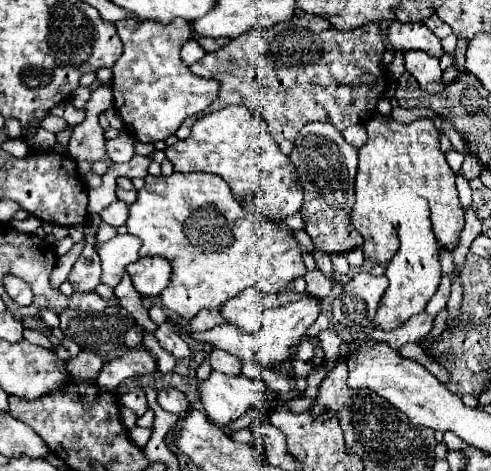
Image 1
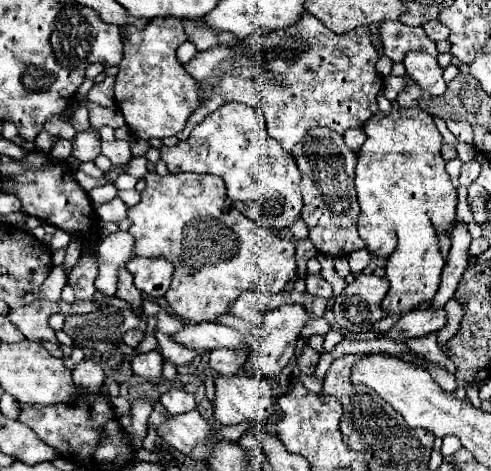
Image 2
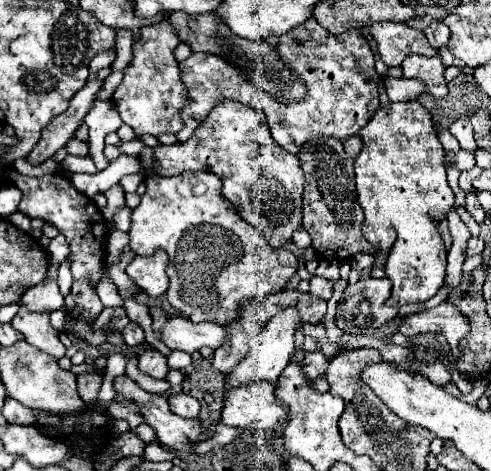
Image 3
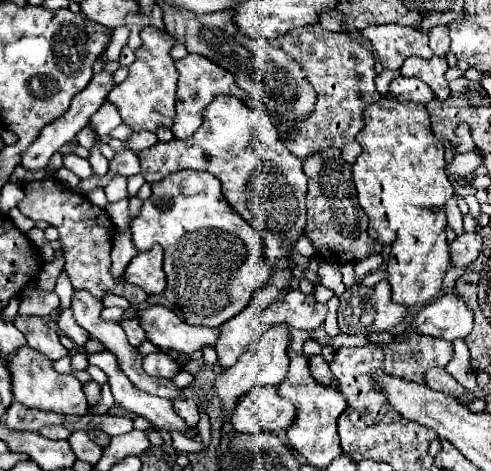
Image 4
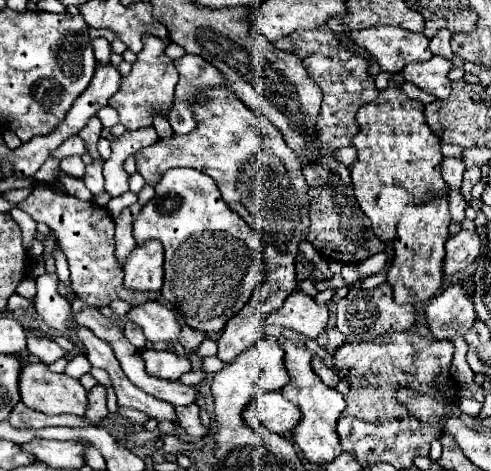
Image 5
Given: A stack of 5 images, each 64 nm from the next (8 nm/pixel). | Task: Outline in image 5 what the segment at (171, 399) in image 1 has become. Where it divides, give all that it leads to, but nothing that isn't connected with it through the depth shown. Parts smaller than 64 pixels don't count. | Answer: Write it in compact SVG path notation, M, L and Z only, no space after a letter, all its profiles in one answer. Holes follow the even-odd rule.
M190 404L190 406L176 406L176 416L180 422L180 428L192 436L192 438L202 438L206 436L208 428L202 424L200 420L200 408L198 404Z

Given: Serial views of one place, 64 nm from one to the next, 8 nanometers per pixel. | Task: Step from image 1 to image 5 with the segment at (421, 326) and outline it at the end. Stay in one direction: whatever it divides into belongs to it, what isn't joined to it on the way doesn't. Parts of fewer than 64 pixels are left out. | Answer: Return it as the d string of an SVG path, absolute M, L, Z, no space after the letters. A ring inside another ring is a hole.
M460 282L450 284L448 288L444 288L438 296L434 296L430 300L430 304L426 306L426 318L428 318L428 326L430 332L438 338L438 340L452 340L458 334L466 334L472 324L474 324L474 304L468 296L468 292L464 290L464 286Z

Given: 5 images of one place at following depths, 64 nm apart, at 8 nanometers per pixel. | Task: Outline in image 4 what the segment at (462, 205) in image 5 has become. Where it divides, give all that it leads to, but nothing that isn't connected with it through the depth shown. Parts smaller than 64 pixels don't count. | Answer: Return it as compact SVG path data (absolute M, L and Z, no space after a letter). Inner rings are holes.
M452 196L448 200L448 206L446 206L446 214L448 214L448 226L452 226L456 230L456 234L462 234L464 228L462 228L462 212L458 208L458 202L456 202L456 196Z

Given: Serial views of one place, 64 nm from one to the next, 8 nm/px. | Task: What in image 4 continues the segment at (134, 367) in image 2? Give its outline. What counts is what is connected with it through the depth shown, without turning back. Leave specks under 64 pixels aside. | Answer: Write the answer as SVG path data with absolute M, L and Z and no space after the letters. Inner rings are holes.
M154 352L154 354L144 356L144 370L150 376L174 378L174 374L178 374L182 370L182 364L178 364L166 352Z

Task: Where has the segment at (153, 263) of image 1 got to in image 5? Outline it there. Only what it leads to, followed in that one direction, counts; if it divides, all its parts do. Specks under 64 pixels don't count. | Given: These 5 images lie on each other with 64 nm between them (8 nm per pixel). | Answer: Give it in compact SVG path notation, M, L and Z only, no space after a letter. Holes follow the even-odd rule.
M148 240L148 244L136 246L122 270L124 270L124 288L132 290L160 290L164 278L164 248L156 240Z

